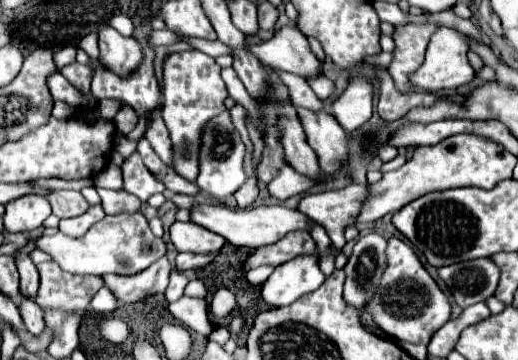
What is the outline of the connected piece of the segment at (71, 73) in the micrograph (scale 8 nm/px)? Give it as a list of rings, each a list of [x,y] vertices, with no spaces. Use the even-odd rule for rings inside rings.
[[[73,62],[71,66],[65,66],[65,68],[61,70],[61,74],[63,74],[63,76],[69,80],[69,84],[73,84],[81,94],[91,96],[91,90],[89,90],[89,86],[91,86],[91,74],[93,74],[91,66]]]

